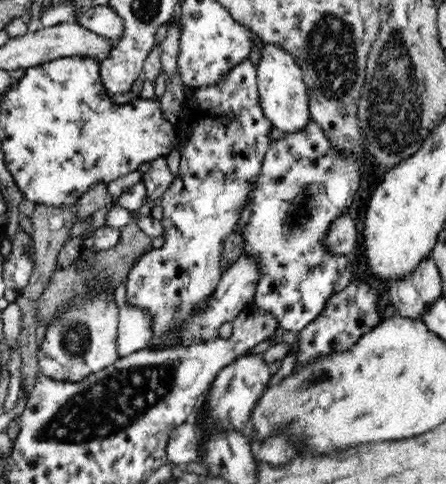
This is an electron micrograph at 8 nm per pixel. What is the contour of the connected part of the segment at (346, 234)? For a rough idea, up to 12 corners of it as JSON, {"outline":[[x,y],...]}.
{"outline":[[345,212],[333,222],[323,247],[353,255],[359,232]]}

